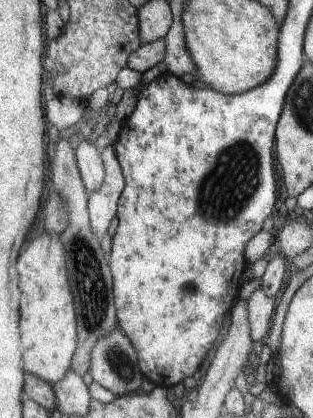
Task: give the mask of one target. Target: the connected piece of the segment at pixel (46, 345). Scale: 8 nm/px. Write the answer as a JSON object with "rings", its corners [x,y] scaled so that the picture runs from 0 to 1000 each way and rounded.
{"rings":[[[131,560],[125,569],[99,574],[93,589],[67,603],[67,627],[54,627],[54,646],[67,646],[67,809],[80,809],[80,890],[118,900],[131,911],[150,914],[157,921],[182,916],[220,885],[227,856],[243,833],[243,768],[236,734],[230,727],[230,706],[217,689],[217,658],[208,648],[201,589],[188,579],[182,565],[157,565],[157,560]]]}

